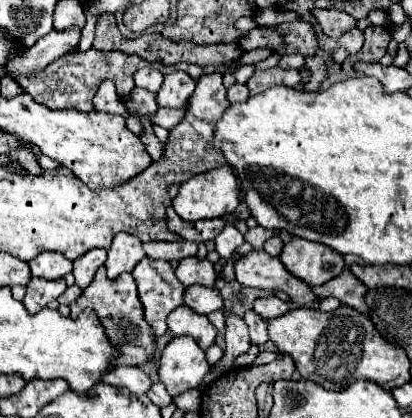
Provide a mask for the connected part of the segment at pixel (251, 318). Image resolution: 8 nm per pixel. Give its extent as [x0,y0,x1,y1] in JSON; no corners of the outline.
[244,311,268,345]

